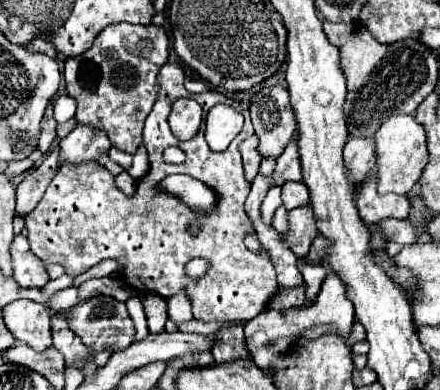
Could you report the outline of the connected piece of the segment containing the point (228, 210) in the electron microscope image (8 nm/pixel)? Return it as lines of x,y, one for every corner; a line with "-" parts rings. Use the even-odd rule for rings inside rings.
165,64
157,76
161,84
159,100
155,102
143,128
143,140
149,156
149,172
141,180
137,180
135,194
131,198
125,196
115,186
115,176
101,164
61,166
51,180
43,200
25,218
31,252
43,262
61,264
65,268
65,274
69,276
79,276
101,260
113,258
123,266
127,284
131,284
131,288
135,288
137,292
147,290
157,292
163,298
171,298
175,296
175,292
187,290
193,300
195,320
249,322
261,310
265,310
267,300
279,288
269,254
255,254
243,244
243,236
253,230
253,222
243,210
249,194
249,184
243,176
239,156
239,142
253,134
249,110
213,90
193,94
185,90
183,78
185,72
181,64
-
185,96
201,104
203,120
197,136
181,142
169,132
167,116
171,112
173,100
-
219,102
231,104
245,116
243,130
225,152
213,152
205,142
207,112
-
167,146
179,146
185,152
185,162
167,164
163,160
163,150
-
171,174
201,178
201,182
217,194
213,210
199,214
199,210
191,210
177,196
171,196
167,192
151,192
151,178
167,178
-
191,220
199,220
201,224
201,232
197,236
191,236
191,232
187,232
187,224
191,224
-
193,258
205,258
209,262
209,270
199,280
193,280
185,274
185,264

